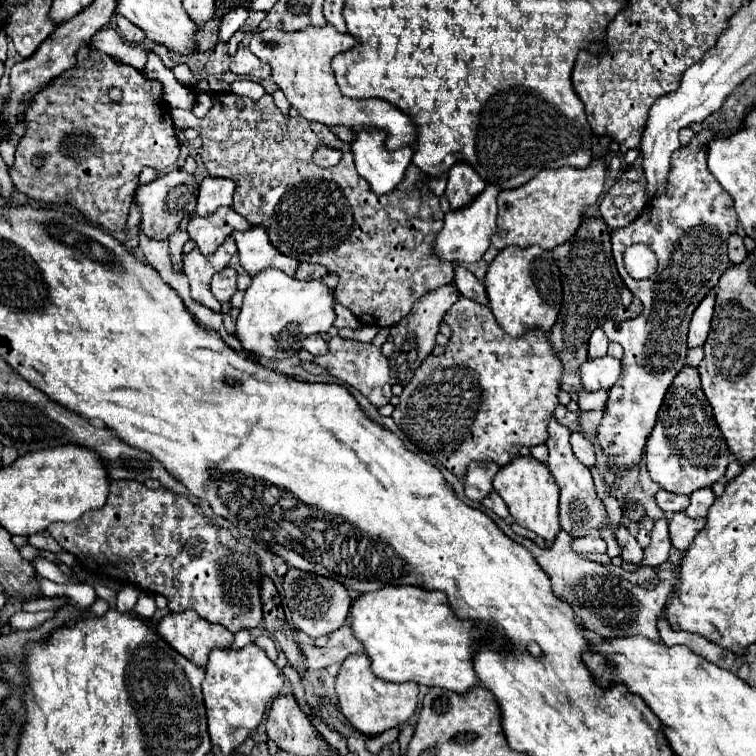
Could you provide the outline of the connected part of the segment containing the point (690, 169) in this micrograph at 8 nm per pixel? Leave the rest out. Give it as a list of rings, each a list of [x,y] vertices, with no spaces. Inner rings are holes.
[[[700,132],[688,146],[678,148],[670,160],[668,192],[650,200],[646,210],[632,224],[612,234],[612,256],[620,278],[628,290],[644,302],[644,312],[638,318],[608,320],[602,324],[608,340],[618,342],[624,348],[622,374],[608,390],[604,418],[596,428],[596,440],[608,458],[610,472],[616,478],[622,478],[626,470],[632,470],[642,460],[662,400],[680,368],[686,366],[690,318],[696,306],[718,284],[720,276],[730,266],[726,240],[736,232],[738,220],[732,208],[732,196],[720,188],[706,168],[704,144],[712,138],[712,132]],[[636,242],[652,246],[658,258],[654,280],[634,280],[624,268],[624,252]]]

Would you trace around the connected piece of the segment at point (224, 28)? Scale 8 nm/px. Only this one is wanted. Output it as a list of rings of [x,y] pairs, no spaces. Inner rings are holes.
[[[234,8],[230,10],[224,18],[222,18],[222,24],[220,24],[220,38],[222,40],[230,40],[230,36],[242,28],[242,24],[246,22],[246,8]],[[244,18],[244,20],[242,20]]]

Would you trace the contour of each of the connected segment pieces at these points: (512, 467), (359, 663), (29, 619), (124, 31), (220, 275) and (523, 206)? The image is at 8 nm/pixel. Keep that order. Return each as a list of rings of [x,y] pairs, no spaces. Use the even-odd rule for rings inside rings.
[[[516,456],[510,464],[502,466],[494,476],[494,490],[506,502],[508,512],[516,524],[536,532],[546,542],[554,542],[554,538],[560,532],[559,487],[556,480],[552,480],[552,474],[548,472],[546,464],[530,456],[528,458]]]
[[[352,654],[348,656],[344,662],[342,662],[342,668],[338,672],[338,678],[336,678],[336,694],[338,694],[338,702],[340,702],[340,710],[342,714],[352,722],[352,726],[364,734],[372,734],[372,736],[378,736],[382,734],[384,730],[388,728],[396,728],[400,726],[402,722],[406,722],[414,710],[416,710],[416,704],[418,704],[418,684],[392,684],[392,682],[384,682],[384,680],[378,680],[372,670],[370,670],[370,662],[364,654]]]
[[[22,610],[22,612],[16,612],[10,618],[10,628],[14,628],[14,630],[28,630],[28,628],[34,628],[40,622],[48,620],[48,618],[52,618],[52,612],[34,612],[34,614],[30,614],[30,612]]]
[[[116,14],[116,16],[114,16],[114,20],[116,20],[116,24],[118,24],[120,34],[122,34],[128,42],[142,42],[142,40],[146,38],[146,36],[144,36],[144,32],[142,32],[140,28],[136,28],[136,24],[130,24],[130,20],[128,20],[128,18],[124,18],[124,16]]]
[[[224,268],[220,272],[216,272],[216,276],[212,276],[210,282],[210,290],[212,294],[220,300],[220,302],[228,302],[232,298],[232,294],[236,292],[236,276],[234,276],[234,268]]]
[[[592,160],[592,164],[584,170],[562,166],[556,170],[542,170],[530,182],[514,190],[502,190],[498,196],[498,230],[490,238],[492,246],[502,250],[506,246],[540,246],[544,250],[552,250],[558,244],[564,244],[578,230],[582,214],[588,206],[592,206],[606,178],[604,160]]]

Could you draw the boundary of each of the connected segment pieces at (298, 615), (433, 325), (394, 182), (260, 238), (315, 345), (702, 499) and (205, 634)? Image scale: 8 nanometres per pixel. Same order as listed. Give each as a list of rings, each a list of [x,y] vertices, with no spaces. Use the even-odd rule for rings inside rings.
[[[290,568],[284,576],[284,598],[286,606],[290,608],[294,626],[304,634],[308,634],[310,638],[320,638],[324,634],[332,634],[334,630],[338,630],[346,622],[352,604],[348,590],[340,582],[316,576],[312,572],[302,572],[296,568]]]
[[[446,284],[446,286],[440,286],[428,294],[424,294],[420,300],[416,300],[412,312],[400,320],[398,324],[394,324],[390,328],[390,334],[394,336],[394,354],[390,360],[390,370],[392,370],[392,378],[394,382],[398,384],[408,384],[414,376],[414,372],[420,368],[422,360],[432,352],[434,344],[436,344],[436,334],[438,334],[438,324],[442,322],[446,310],[458,300],[460,292],[454,284]]]
[[[356,130],[356,142],[352,142],[354,164],[358,174],[370,184],[372,192],[386,194],[394,190],[412,162],[414,150],[410,146],[398,150],[384,148],[382,130]]]
[[[252,226],[250,232],[234,232],[232,234],[238,244],[238,256],[242,268],[254,276],[264,268],[280,268],[288,276],[294,276],[298,268],[298,260],[284,256],[272,248],[272,242],[268,240],[268,232],[264,226]]]
[[[312,334],[304,340],[304,348],[312,354],[312,356],[320,356],[324,352],[328,352],[328,342],[320,336],[320,334]]]
[[[702,488],[702,490],[696,490],[690,494],[690,504],[686,508],[686,514],[690,518],[702,518],[708,514],[708,508],[710,504],[714,502],[714,494],[710,488]]]
[[[192,610],[166,614],[158,622],[158,634],[176,648],[176,652],[202,668],[206,666],[212,648],[230,648],[234,642],[232,632],[224,626],[202,620]]]

